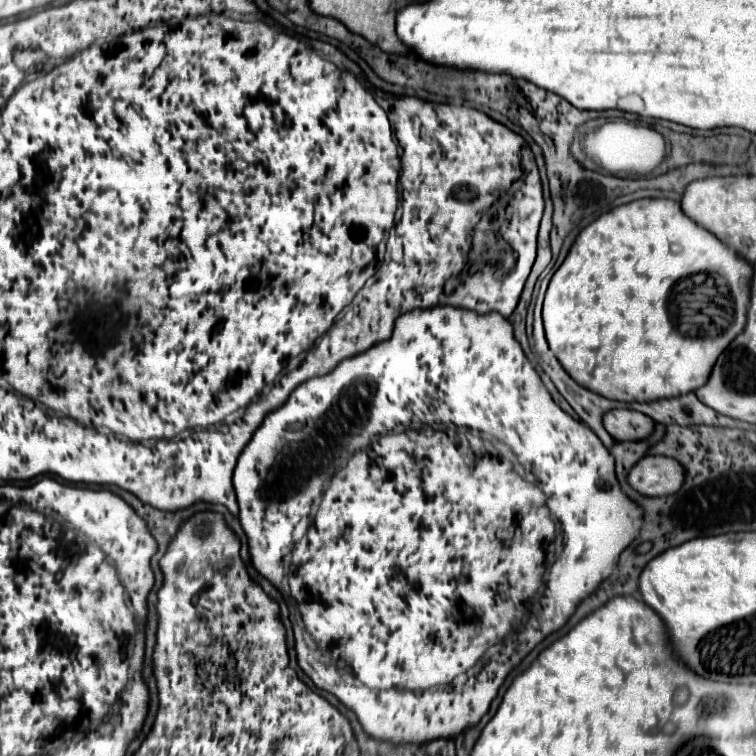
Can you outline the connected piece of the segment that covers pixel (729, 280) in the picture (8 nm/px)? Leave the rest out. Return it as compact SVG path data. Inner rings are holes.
M644 198L644 200L634 200L634 202L630 202L630 204L624 204L624 206L618 206L618 208L614 208L614 210L610 210L610 212L606 212L606 214L602 214L598 220L594 220L592 224L588 224L580 234L578 234L578 238L576 238L576 242L572 244L572 248L570 248L570 252L568 252L568 256L566 256L566 260L562 262L562 266L554 272L554 276L552 276L552 280L550 280L550 284L548 284L548 290L546 290L546 298L544 298L544 330L546 330L546 340L548 340L548 344L550 344L550 348L552 348L552 352L554 352L554 356L560 360L560 364L564 364L564 370L578 382L578 384L584 384L584 388L588 388L588 390L592 390L592 392L596 392L596 394L600 394L600 396L606 396L606 398L612 398L612 400L624 400L624 402L650 402L650 400L660 400L660 398L672 398L672 396L682 396L682 394L688 394L688 392L694 392L694 390L698 390L706 380L708 380L708 376L710 376L710 370L712 370L712 364L716 362L716 358L720 356L720 352L742 332L742 328L744 328L744 324L746 324L746 308L748 308L748 302L750 302L750 280L752 280L752 264L750 262L744 262L730 246L726 246L722 240L718 240L716 236L712 236L712 232L708 232L708 230L704 230L700 224L696 226L696 222L694 220L690 220L684 212L682 212L682 208L680 208L680 204L676 202L676 200L670 200L670 198ZM692 274L714 274L714 276L720 276L722 280L724 280L724 290L720 290L718 288L718 294L720 294L720 298L712 298L712 302L704 302L704 298L698 298L696 300L696 304L694 304L694 312L692 312L692 304L690 304L690 308L686 308L678 298L684 298L684 296L678 296L678 292L674 294L674 286L682 280L682 278L686 278L686 276L692 276Z

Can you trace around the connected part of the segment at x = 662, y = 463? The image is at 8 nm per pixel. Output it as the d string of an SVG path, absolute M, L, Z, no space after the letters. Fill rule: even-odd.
M644 456L630 472L628 484L644 496L668 496L684 482L682 466L666 456Z

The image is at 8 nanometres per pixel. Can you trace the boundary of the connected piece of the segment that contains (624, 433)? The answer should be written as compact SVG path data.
M626 408L606 412L602 422L604 422L604 428L610 432L610 436L618 442L642 440L654 428L654 422L648 416L644 416L642 412L636 412L636 410L626 410Z

